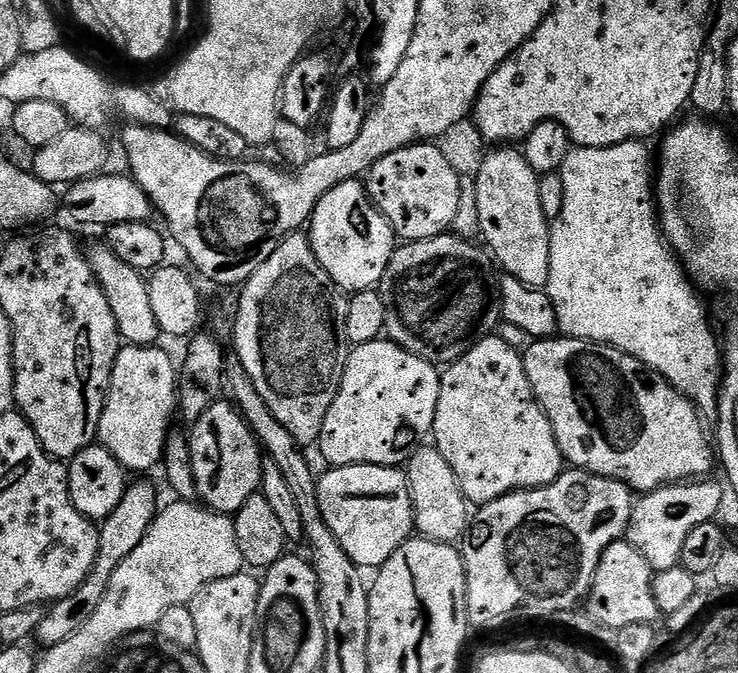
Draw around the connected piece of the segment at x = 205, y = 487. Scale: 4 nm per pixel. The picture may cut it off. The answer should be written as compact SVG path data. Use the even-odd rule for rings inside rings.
M219 398L190 424L190 454L194 462L197 497L211 511L234 514L246 498L260 492L265 457L250 426L236 411L235 404ZM225 400L225 401L224 401ZM204 500L205 501L204 501Z

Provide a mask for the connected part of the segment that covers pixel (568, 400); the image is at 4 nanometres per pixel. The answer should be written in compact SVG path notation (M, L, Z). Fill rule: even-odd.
M571 338L532 340L522 355L532 393L541 410L548 415L560 452L573 469L621 480L636 494L652 492L666 484L704 478L711 473L708 471L712 468L712 460L714 464L714 448L709 433L707 436L700 425L700 413L684 395L675 392L666 378L638 362L638 358L609 344Z

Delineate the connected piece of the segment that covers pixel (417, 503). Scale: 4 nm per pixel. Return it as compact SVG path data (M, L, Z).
M435 446L424 447L417 447L406 465L414 528L425 540L455 545L470 527L470 505L458 486L458 478L454 478L454 470L450 470L450 462Z

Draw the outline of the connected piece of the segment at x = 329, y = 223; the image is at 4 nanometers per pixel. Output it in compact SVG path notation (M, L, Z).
M359 179L339 183L317 202L306 235L319 264L330 274L337 289L347 294L377 287L398 246L396 233L369 198L365 183Z

